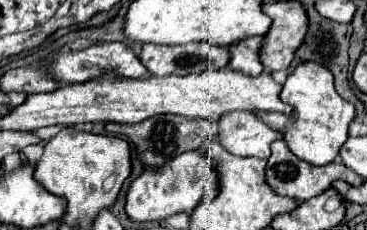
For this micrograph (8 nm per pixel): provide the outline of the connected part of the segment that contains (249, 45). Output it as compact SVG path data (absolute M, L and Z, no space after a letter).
M252 37L252 39L244 39L244 43L236 43L236 47L228 47L230 51L228 67L242 71L246 75L260 75L264 69L258 59L260 41L262 37Z

